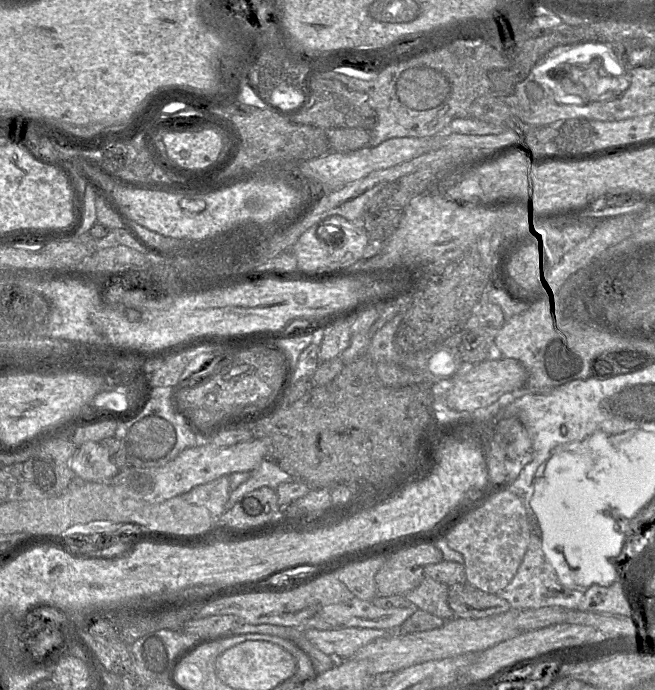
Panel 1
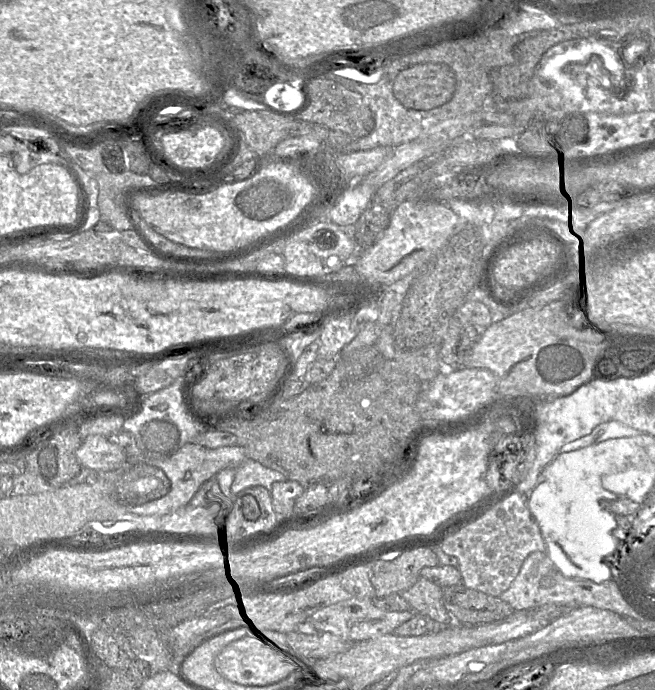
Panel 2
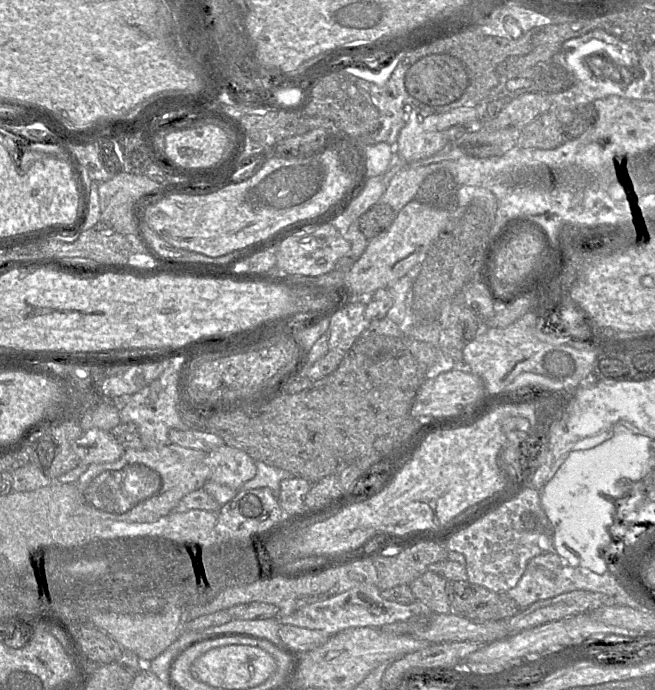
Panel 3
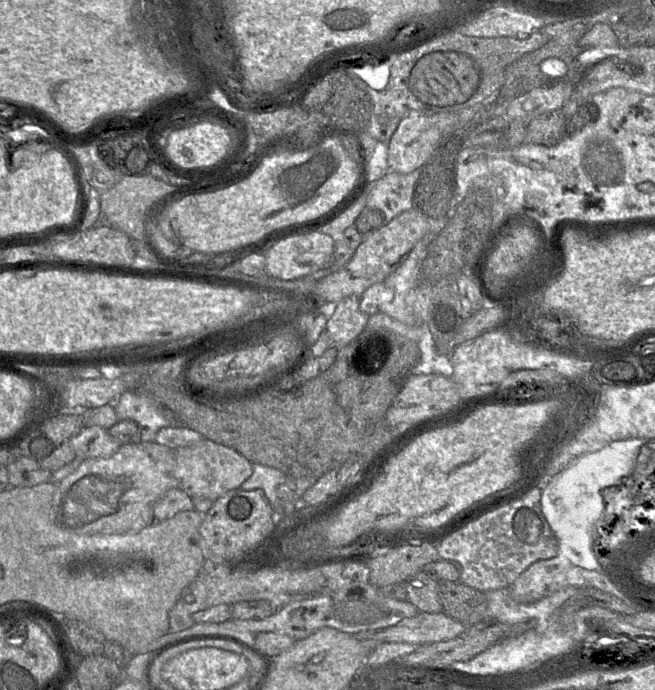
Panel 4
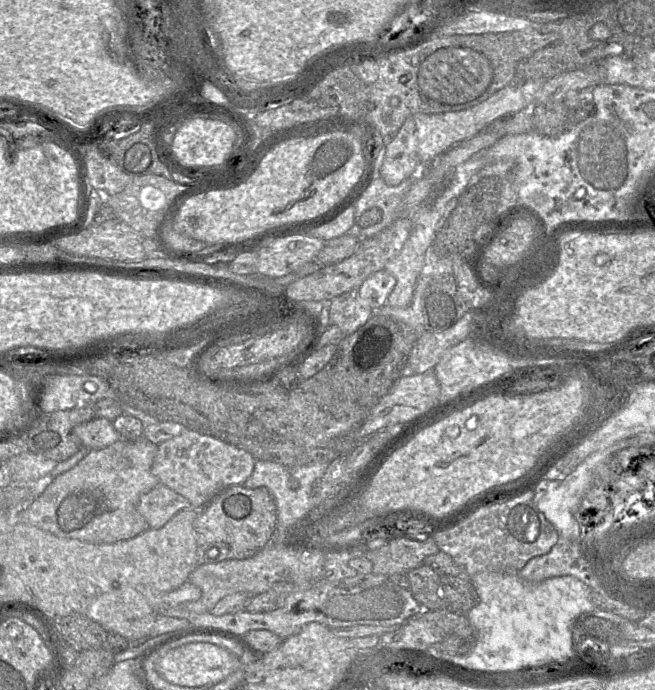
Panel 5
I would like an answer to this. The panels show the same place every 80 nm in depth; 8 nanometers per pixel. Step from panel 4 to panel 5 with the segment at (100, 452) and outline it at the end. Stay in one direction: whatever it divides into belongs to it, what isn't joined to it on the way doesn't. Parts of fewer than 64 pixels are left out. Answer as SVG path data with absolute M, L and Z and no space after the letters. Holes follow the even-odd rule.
M103 417L75 426L75 435L81 442L81 448L87 450L102 449L122 439L112 422Z

